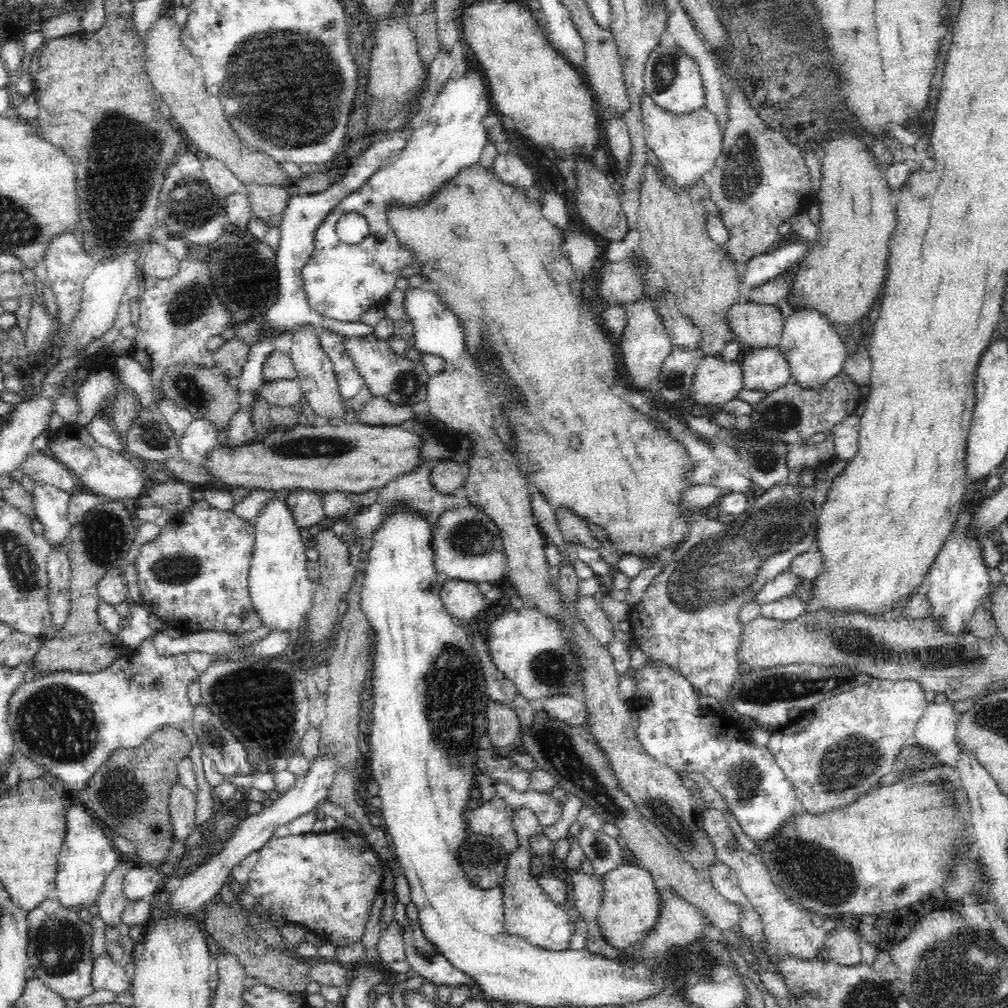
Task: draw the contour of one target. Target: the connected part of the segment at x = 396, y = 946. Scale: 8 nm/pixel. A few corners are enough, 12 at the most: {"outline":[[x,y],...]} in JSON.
{"outline":[[395,919],[381,929],[377,948],[391,973],[411,968],[403,930]]}

